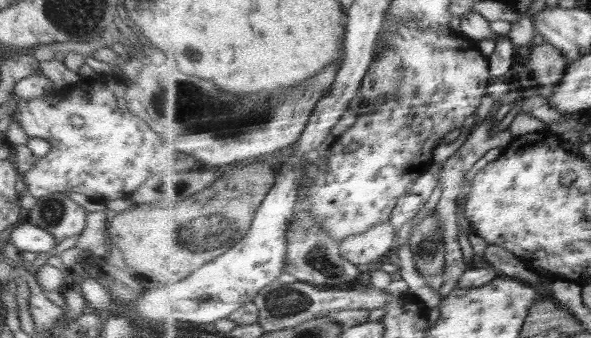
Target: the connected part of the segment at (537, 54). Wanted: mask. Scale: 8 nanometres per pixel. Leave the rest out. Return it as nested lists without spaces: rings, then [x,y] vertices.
[[[545,40],[536,41],[529,57],[529,63],[542,88],[541,95],[547,98],[553,95],[555,88],[559,88],[557,85],[565,79],[570,62],[564,51],[555,45]]]

